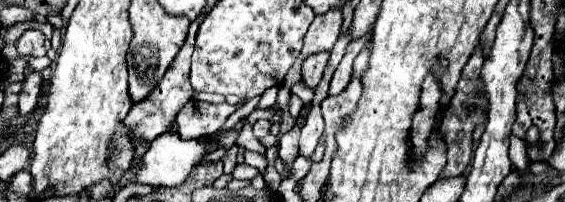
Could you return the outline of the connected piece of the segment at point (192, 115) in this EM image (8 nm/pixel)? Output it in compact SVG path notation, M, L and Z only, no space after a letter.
M190 100L178 114L176 124L178 124L178 134L184 140L190 138L200 138L200 136L210 136L218 132L226 118L236 110L238 106L230 104L208 104L208 102L198 102Z

